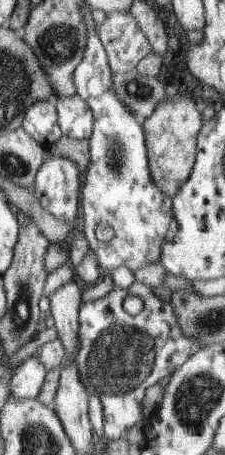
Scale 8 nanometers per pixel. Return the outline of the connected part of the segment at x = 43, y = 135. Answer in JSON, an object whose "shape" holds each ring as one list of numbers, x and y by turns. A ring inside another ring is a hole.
{"shape":[[54,101,37,102,30,106,26,111,22,127,33,137,32,139,35,142,45,147,59,140,62,131,58,125,58,115]]}

